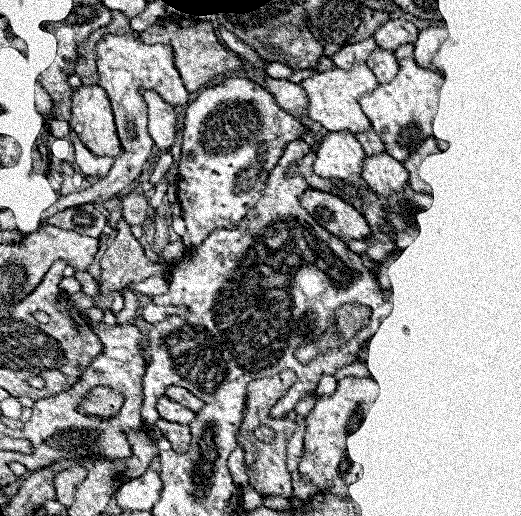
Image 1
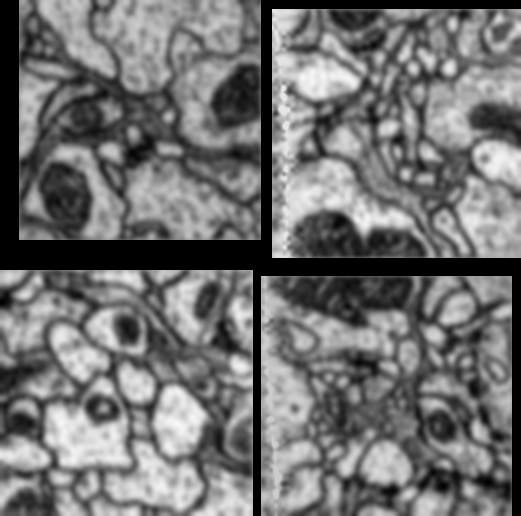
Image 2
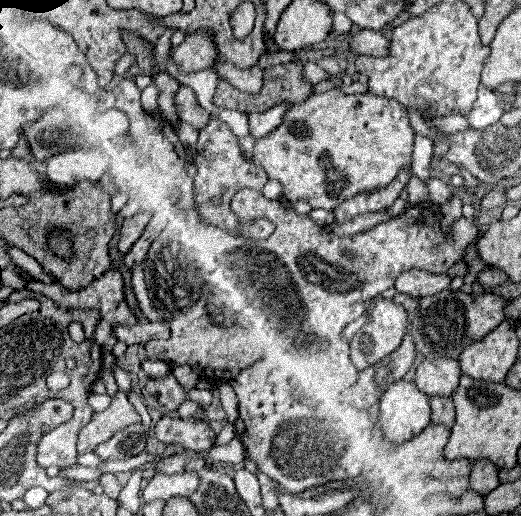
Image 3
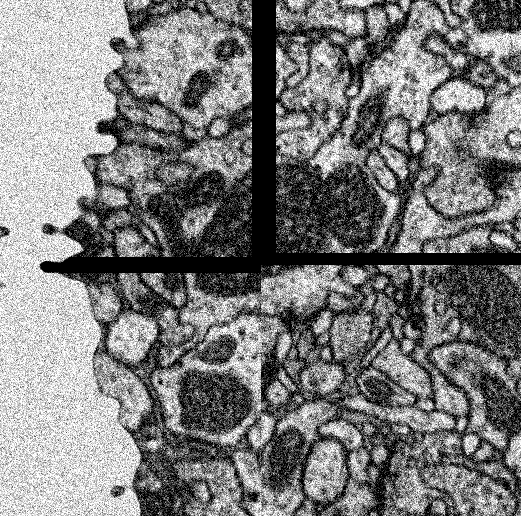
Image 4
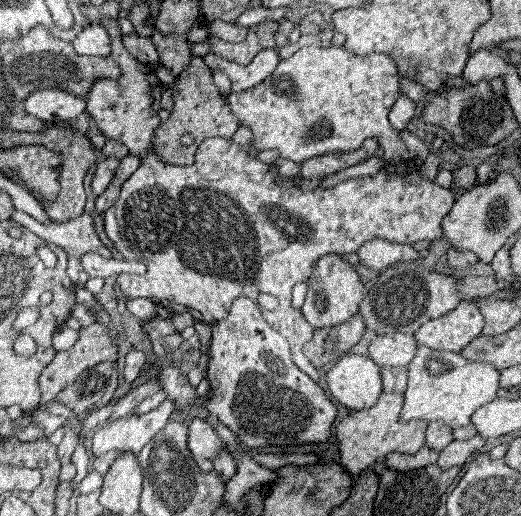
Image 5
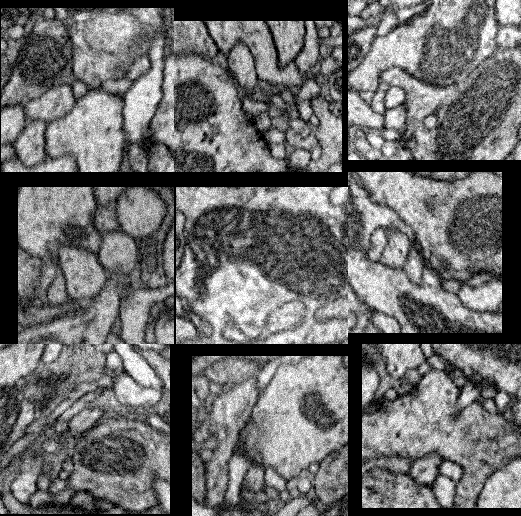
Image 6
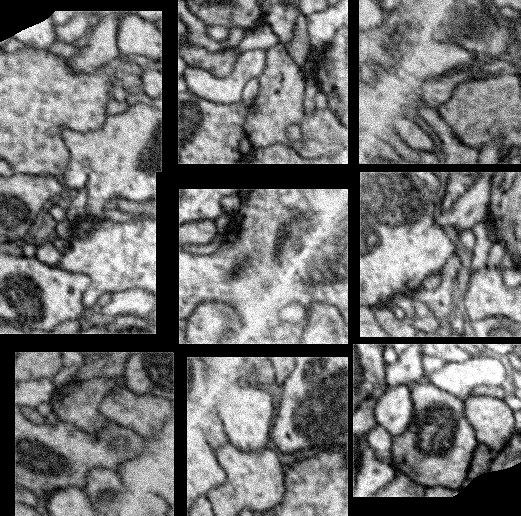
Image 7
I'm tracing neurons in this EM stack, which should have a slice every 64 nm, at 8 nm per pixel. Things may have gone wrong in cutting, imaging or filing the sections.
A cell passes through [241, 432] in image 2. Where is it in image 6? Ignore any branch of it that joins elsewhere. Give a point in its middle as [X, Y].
[197, 119]

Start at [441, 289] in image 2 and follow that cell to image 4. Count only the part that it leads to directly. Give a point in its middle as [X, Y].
[467, 152]

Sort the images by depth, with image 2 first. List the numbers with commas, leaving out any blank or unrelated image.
2, 7, 5, 3, 4, 1, 6

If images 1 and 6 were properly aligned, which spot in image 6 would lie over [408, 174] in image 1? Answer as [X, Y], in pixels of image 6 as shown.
[101, 260]

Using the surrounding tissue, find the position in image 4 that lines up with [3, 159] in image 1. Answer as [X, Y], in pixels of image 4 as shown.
[428, 478]

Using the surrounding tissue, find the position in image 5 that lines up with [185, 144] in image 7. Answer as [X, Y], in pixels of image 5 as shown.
[301, 109]

